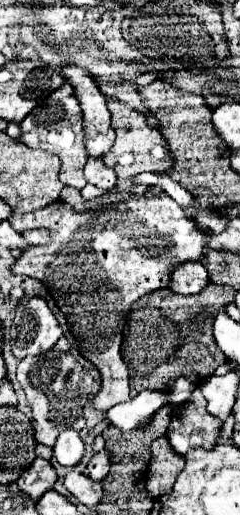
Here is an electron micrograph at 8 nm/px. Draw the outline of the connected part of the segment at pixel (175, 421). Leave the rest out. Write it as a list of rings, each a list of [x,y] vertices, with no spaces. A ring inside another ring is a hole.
[[[195,387],[191,399],[181,409],[173,411],[167,439],[179,455],[187,455],[193,447],[213,449],[217,445],[221,423],[213,415],[207,415],[205,405],[201,389]]]

